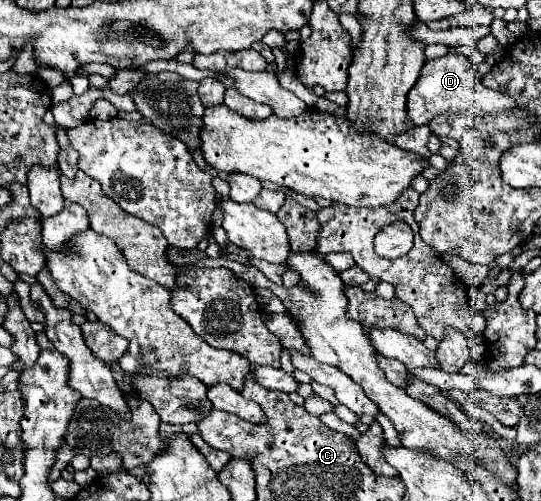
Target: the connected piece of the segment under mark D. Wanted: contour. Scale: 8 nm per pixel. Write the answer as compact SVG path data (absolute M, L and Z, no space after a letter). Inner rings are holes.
M448 53L438 59L426 61L416 85L408 93L408 117L412 123L424 125L430 123L432 117L440 113L472 113L472 115L490 115L498 111L506 111L516 107L514 99L502 95L500 91L492 91L482 85L480 73L468 63L464 55Z

